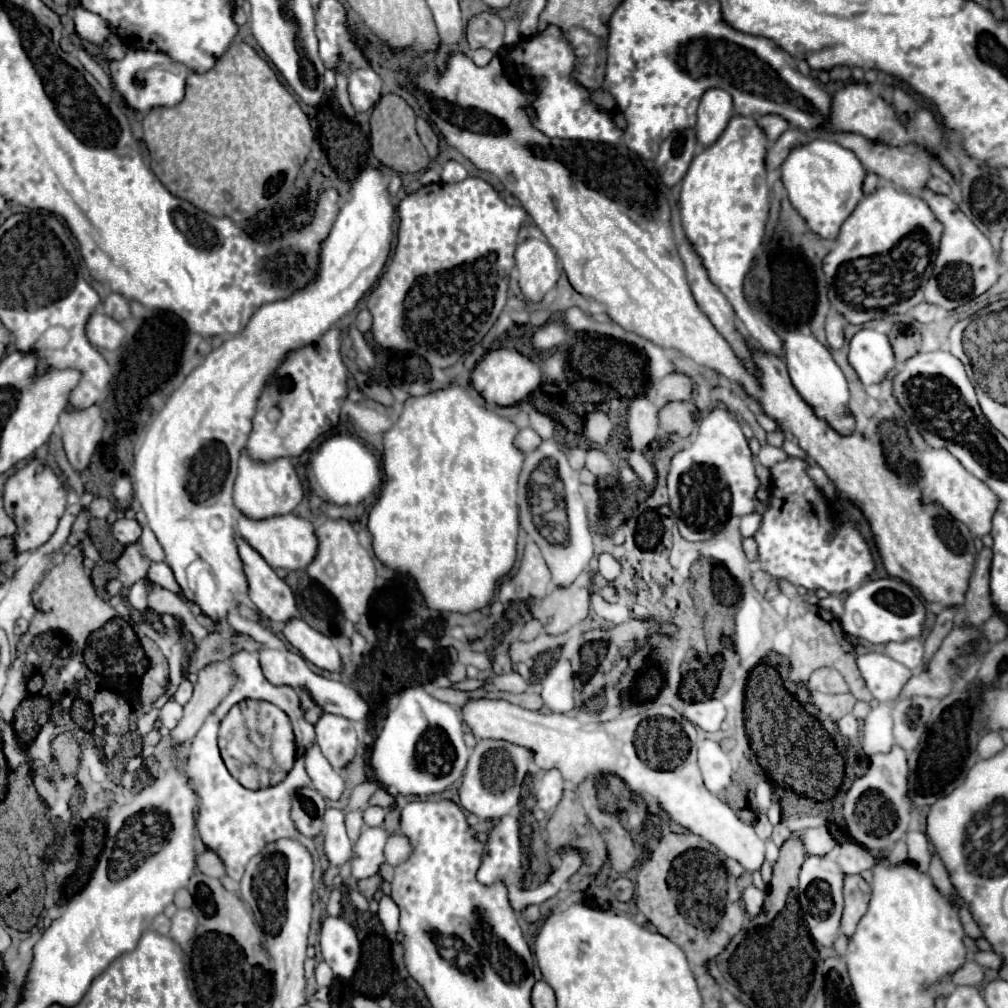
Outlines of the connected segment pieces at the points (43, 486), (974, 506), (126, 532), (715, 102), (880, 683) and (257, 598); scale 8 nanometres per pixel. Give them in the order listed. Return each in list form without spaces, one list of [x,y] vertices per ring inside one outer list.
[[[33,458],[29,464],[25,464],[23,468],[19,468],[7,482],[5,482],[5,490],[3,490],[3,506],[5,512],[15,520],[17,524],[17,532],[13,534],[13,542],[15,542],[15,554],[27,552],[27,550],[37,550],[39,546],[43,546],[51,534],[57,528],[59,518],[65,512],[65,488],[59,480],[59,476],[55,476],[51,472],[51,468],[47,468],[41,460]]]
[[[927,448],[917,456],[917,464],[921,470],[921,502],[923,504],[941,504],[953,518],[963,522],[973,536],[985,536],[991,532],[991,518],[999,506],[999,498],[995,492],[979,478],[975,478],[971,472],[967,472],[961,462],[951,454],[935,448]]]
[[[121,518],[113,524],[113,536],[123,544],[123,546],[129,546],[129,544],[135,544],[139,538],[141,538],[141,524],[137,520],[127,520],[127,518]]]
[[[713,88],[705,92],[697,110],[697,144],[707,148],[717,142],[733,116],[733,100],[725,90]]]
[[[881,652],[857,656],[857,666],[877,702],[895,702],[913,672]]]
[[[235,536],[239,558],[243,562],[243,572],[247,576],[249,598],[257,610],[269,620],[285,622],[297,614],[295,598],[291,588],[281,580],[265,558],[253,550],[241,536]]]

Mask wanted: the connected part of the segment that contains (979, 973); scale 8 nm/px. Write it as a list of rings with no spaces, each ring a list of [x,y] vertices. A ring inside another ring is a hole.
[[[967,960],[959,970],[955,970],[953,972],[953,976],[951,976],[951,982],[955,984],[955,986],[959,986],[959,984],[979,984],[983,980],[983,970],[981,970],[981,966],[975,962],[975,960]]]

